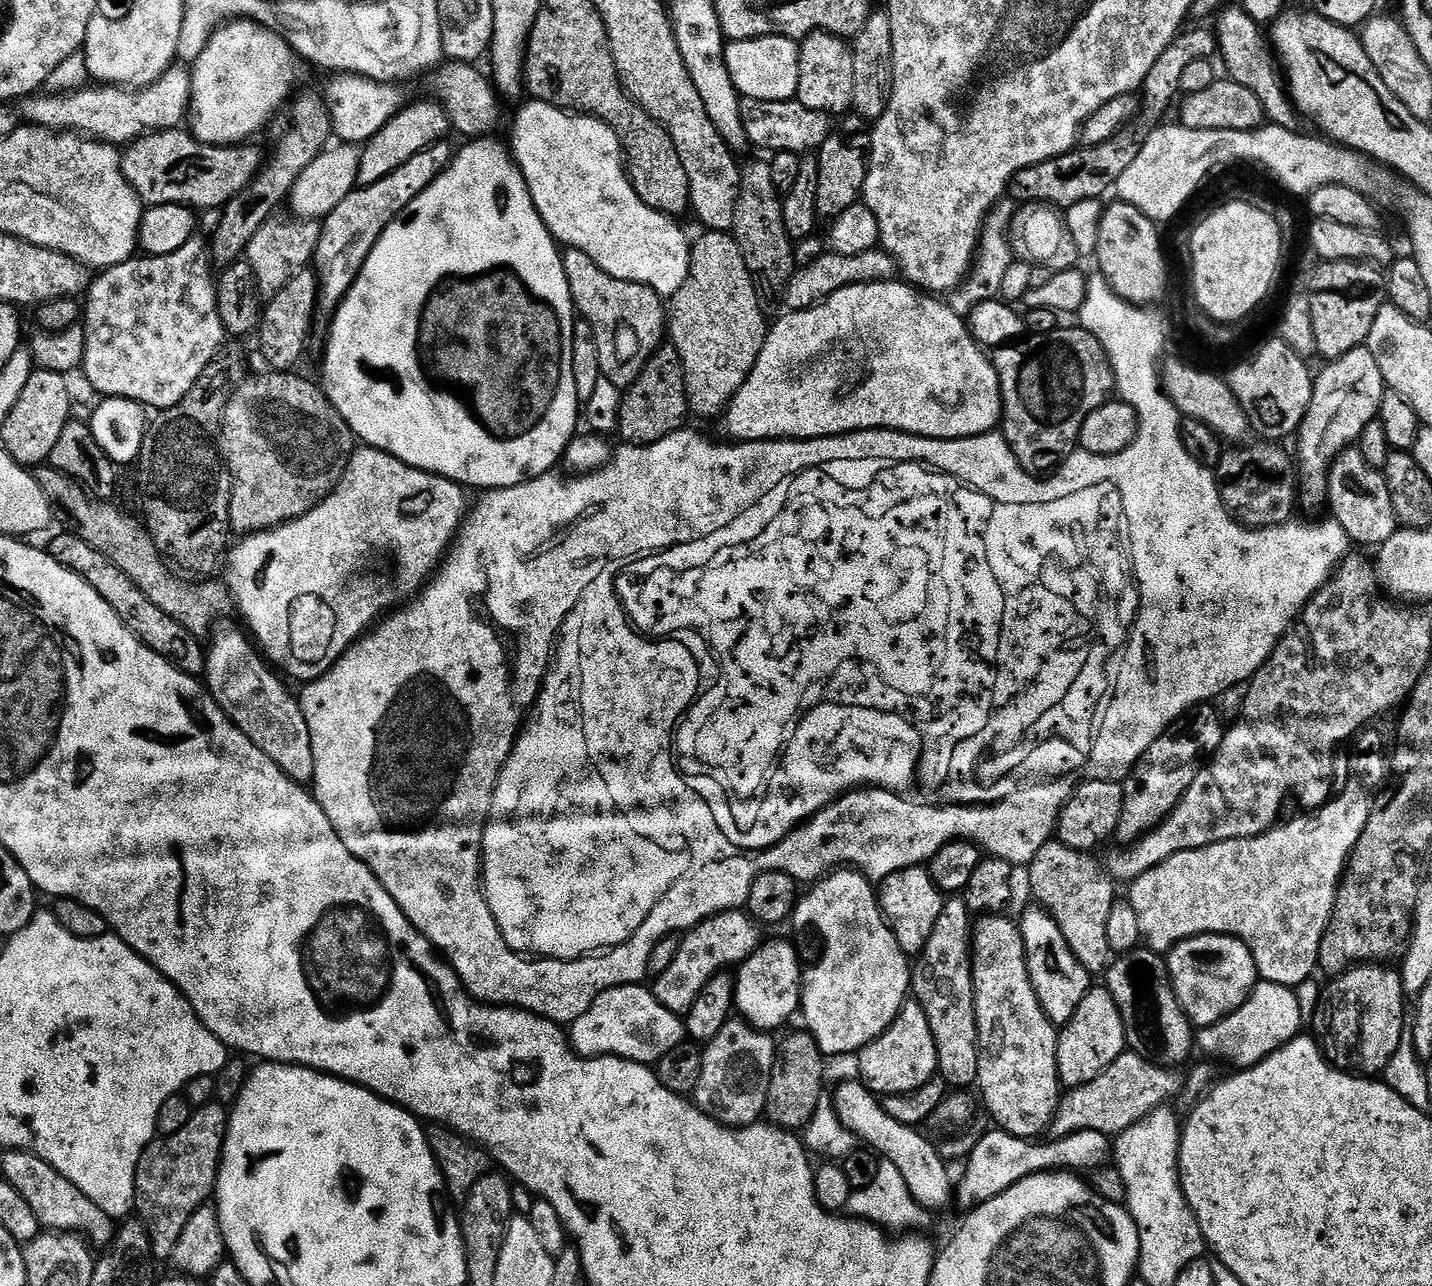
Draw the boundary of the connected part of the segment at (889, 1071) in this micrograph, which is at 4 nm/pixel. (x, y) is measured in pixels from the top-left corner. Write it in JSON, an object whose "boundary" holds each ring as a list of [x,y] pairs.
{"boundary":[[[915,998],[904,1001],[898,1018],[874,1042],[860,1049],[860,1073],[858,1079],[877,1097],[910,1094],[918,1090],[918,1086],[926,1086],[930,1078],[937,1075],[938,1051],[931,1034],[929,1019],[926,1012]]]}

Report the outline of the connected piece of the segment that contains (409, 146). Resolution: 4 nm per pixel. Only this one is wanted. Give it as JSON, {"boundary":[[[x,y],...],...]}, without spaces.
{"boundary":[[[432,98],[416,100],[413,104],[405,103],[396,116],[390,118],[390,122],[386,122],[386,126],[382,126],[382,130],[378,130],[378,134],[371,136],[359,149],[357,185],[365,188],[374,182],[382,182],[382,178],[394,174],[398,166],[410,162],[414,154],[425,152],[431,144],[441,143],[447,132],[450,132],[450,117],[443,104]]]}

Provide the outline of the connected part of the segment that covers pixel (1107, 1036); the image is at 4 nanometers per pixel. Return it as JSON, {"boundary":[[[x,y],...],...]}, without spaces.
{"boundary":[[[1107,987],[1088,989],[1086,998],[1082,998],[1078,1010],[1074,1010],[1074,1018],[1059,1029],[1056,1045],[1060,1082],[1068,1090],[1093,1082],[1126,1051],[1122,1014]]]}

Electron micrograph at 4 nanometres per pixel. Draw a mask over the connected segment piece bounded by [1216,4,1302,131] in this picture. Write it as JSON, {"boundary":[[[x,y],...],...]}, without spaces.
{"boundary":[[[1236,4],[1224,8],[1216,22],[1217,51],[1224,62],[1227,77],[1255,94],[1263,104],[1265,119],[1269,123],[1297,131],[1301,127],[1299,124],[1302,118],[1286,91],[1273,49],[1265,33],[1263,36],[1261,25]]]}

